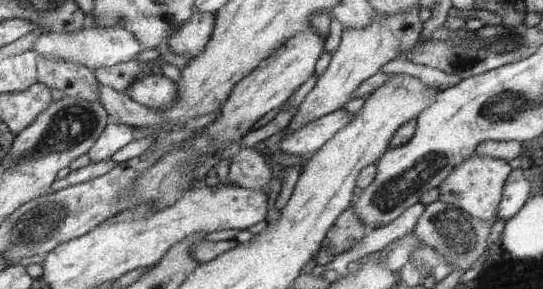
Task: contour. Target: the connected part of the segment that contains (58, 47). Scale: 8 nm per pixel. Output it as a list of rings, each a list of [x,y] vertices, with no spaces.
[[[87,26],[84,29],[67,34],[43,32],[41,29],[37,29],[35,33],[38,38],[33,49],[35,53],[51,56],[51,58],[61,58],[89,69],[137,60],[137,55],[145,49],[137,36],[123,27],[93,28]]]

